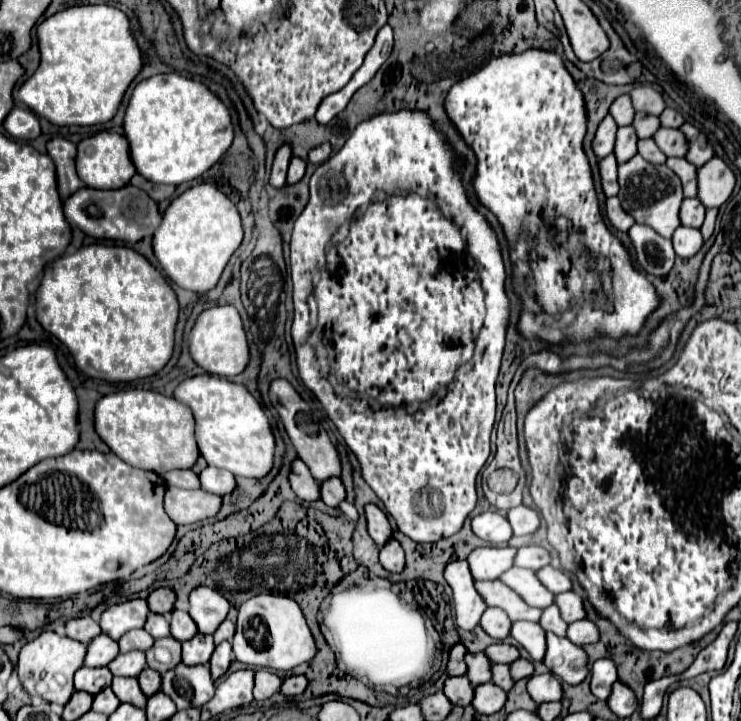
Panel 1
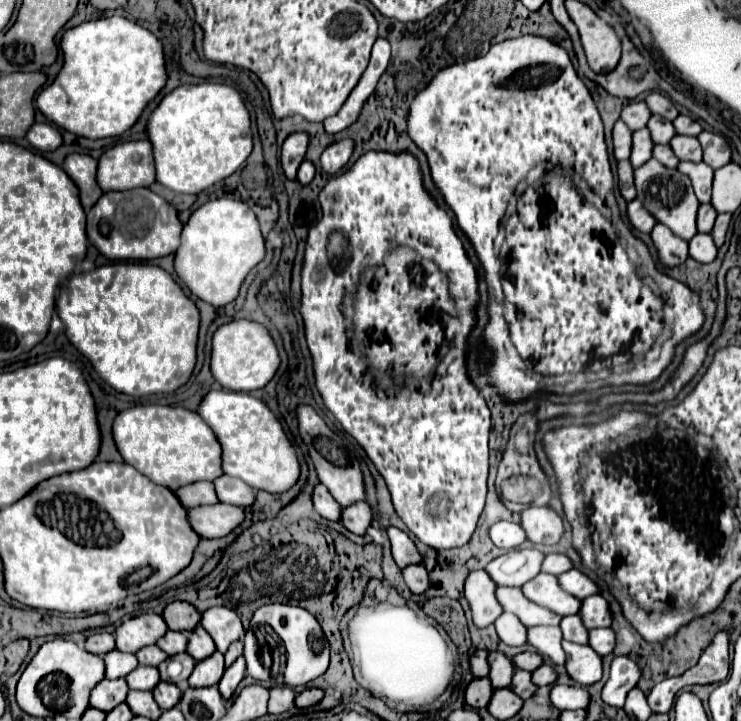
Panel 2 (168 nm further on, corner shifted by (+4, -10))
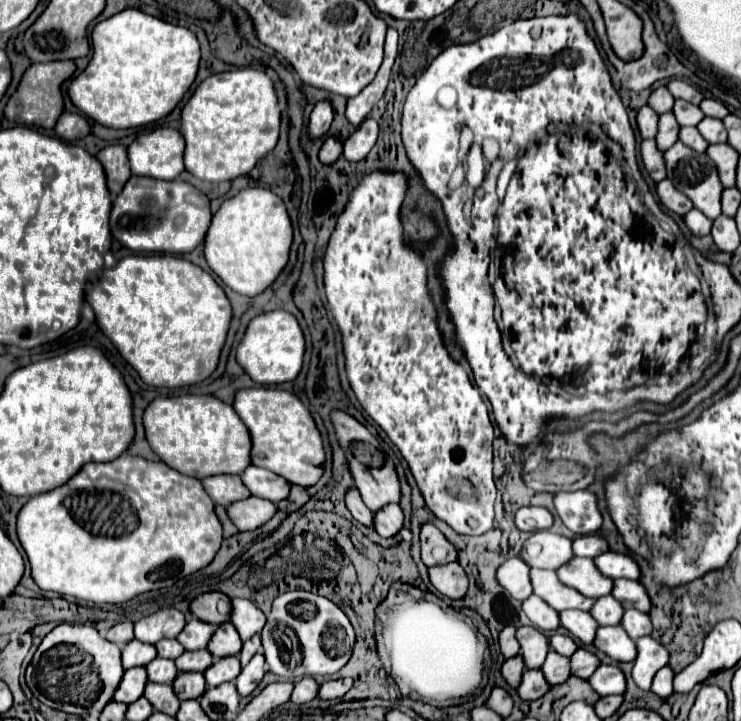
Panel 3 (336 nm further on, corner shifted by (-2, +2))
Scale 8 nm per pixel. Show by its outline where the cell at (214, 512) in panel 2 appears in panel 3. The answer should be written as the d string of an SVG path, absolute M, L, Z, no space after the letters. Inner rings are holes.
M251 496L247 500L231 504L227 508L227 512L229 512L229 518L233 520L233 524L237 524L237 528L241 532L245 532L245 530L257 530L265 522L269 522L275 516L277 506L271 500Z

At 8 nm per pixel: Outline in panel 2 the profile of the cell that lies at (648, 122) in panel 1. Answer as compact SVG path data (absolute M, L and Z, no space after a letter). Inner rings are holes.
M651 116L651 120L647 122L647 128L649 128L651 140L655 140L655 144L667 144L675 136L673 124L669 120L661 120L661 116Z

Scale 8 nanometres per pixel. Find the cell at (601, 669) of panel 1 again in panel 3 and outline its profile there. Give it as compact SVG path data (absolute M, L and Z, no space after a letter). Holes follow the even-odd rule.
M643 636L637 640L637 660L635 660L635 666L633 666L633 672L631 672L631 678L635 680L635 684L643 690L649 690L651 688L651 682L653 682L653 676L657 674L657 670L661 670L663 666L667 666L669 662L669 650L653 640L651 636Z

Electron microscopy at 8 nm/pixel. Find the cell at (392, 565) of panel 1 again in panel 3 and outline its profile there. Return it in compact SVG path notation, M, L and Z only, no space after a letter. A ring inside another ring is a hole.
M459 564L429 568L429 578L431 578L431 584L451 600L461 600L467 596L469 578Z

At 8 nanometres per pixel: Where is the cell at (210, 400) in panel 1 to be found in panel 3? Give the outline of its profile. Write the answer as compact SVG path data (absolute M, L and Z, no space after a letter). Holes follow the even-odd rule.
M279 388L239 390L233 408L245 422L253 438L253 464L267 468L299 486L315 486L323 476L325 448L321 432L309 408L291 392Z

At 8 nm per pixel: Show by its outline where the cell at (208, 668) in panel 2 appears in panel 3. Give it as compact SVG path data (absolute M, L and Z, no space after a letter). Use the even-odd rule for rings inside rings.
M229 656L229 658L219 658L215 660L205 672L205 680L207 680L207 686L213 688L217 684L223 684L223 682L233 682L237 680L241 672L241 664L239 664L239 658L237 656Z

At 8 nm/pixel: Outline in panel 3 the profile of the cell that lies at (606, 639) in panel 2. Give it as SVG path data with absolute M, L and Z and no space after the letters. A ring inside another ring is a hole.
M629 608L621 620L623 628L627 630L627 634L637 640L641 636L647 636L653 632L653 624L649 620L649 614L647 612L641 612L641 610L635 610L635 608Z

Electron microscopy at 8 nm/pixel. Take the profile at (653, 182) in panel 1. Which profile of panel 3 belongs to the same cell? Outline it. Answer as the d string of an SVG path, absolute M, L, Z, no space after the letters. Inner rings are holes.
M677 142L673 148L665 152L665 162L667 162L667 178L673 180L673 184L693 200L695 208L699 208L711 220L721 216L723 184L721 184L721 178L717 176L717 168L713 160L709 160L707 154L693 152L689 146Z

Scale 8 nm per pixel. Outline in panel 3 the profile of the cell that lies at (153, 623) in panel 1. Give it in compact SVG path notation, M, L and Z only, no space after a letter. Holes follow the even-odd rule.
M191 620L177 636L177 640L183 644L185 650L205 650L213 632L215 632L215 626L201 620Z

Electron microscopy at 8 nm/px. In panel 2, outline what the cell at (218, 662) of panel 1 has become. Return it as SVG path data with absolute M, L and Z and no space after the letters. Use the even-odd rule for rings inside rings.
M239 656L231 666L225 668L225 672L223 672L223 676L221 676L219 684L217 684L219 692L221 692L221 696L225 700L233 696L233 692L235 692L235 688L241 682L243 676L245 676L245 660L243 660L243 656Z

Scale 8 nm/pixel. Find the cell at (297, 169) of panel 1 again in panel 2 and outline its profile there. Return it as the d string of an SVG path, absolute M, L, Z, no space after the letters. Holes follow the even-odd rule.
M303 160L303 164L299 166L299 172L297 172L297 182L299 184L309 184L315 176L315 166L307 160Z

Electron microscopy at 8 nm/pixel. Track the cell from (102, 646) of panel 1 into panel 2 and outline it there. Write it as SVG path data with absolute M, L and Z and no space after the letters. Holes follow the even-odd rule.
M119 650L107 652L107 656L103 656L103 660L105 660L105 678L109 678L109 680L123 678L133 668L137 668L137 658L133 654L125 654Z

